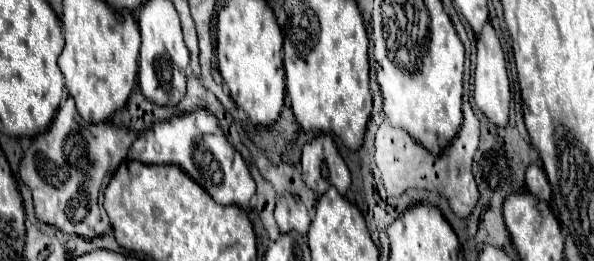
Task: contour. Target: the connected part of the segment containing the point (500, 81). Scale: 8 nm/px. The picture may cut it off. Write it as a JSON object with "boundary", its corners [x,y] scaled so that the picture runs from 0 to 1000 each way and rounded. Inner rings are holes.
{"boundary":[[[818,84],[808,146],[805,146],[805,222],[801,222],[801,276],[798,276],[798,391],[801,406],[822,444],[825,467],[835,483],[855,475],[855,421],[859,421],[859,307],[852,268],[852,222],[842,169],[842,146],[825,84]]]}

